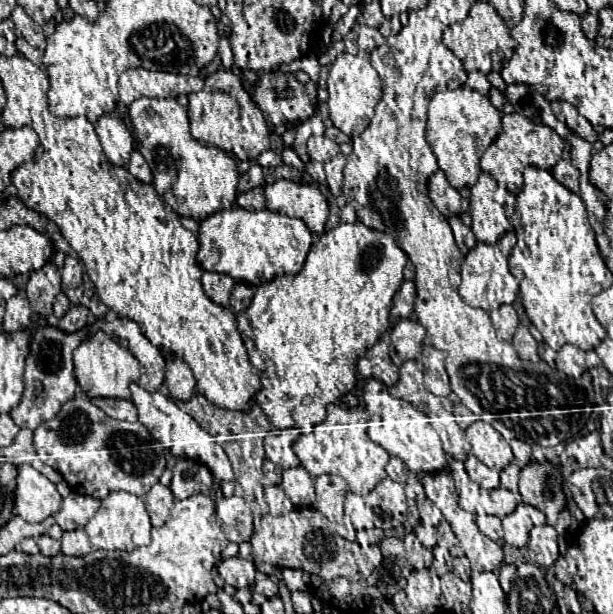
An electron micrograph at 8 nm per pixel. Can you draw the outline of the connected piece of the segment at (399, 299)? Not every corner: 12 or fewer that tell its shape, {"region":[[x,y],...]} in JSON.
{"region":[[403,281],[393,299],[393,317],[409,317],[417,289]]}

